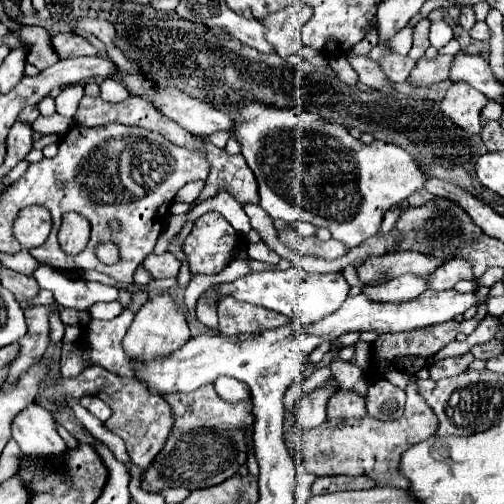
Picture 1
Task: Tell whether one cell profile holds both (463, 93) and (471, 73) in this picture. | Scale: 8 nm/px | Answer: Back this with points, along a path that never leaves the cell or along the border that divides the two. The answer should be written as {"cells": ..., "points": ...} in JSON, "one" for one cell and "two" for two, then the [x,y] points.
{"cells":"two","points":[[452,83],[466,82],[475,90],[485,94],[488,99]]}

